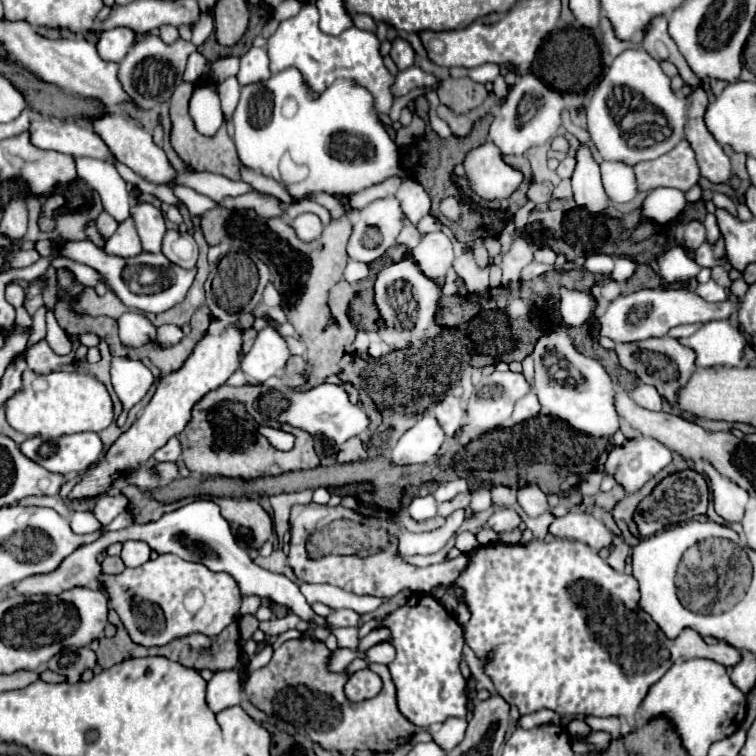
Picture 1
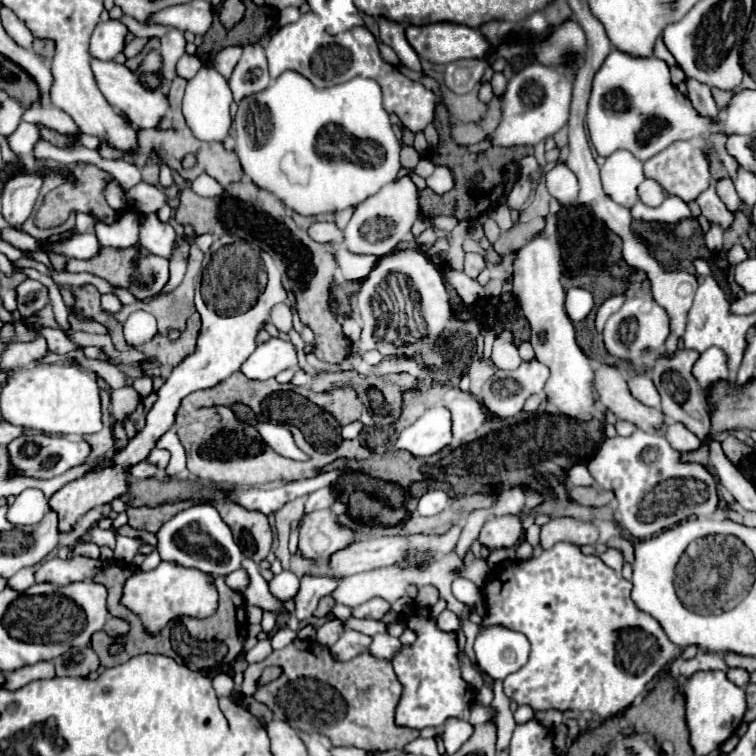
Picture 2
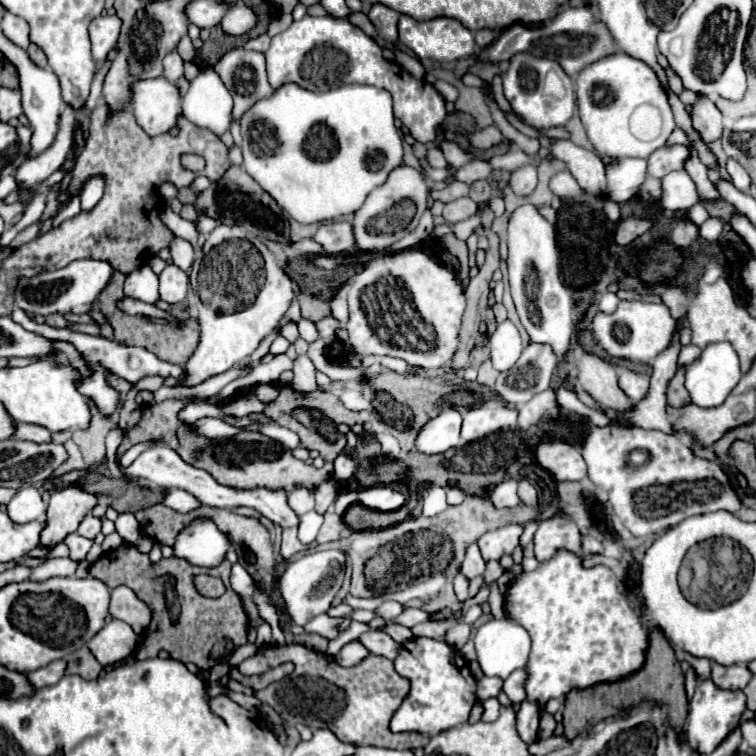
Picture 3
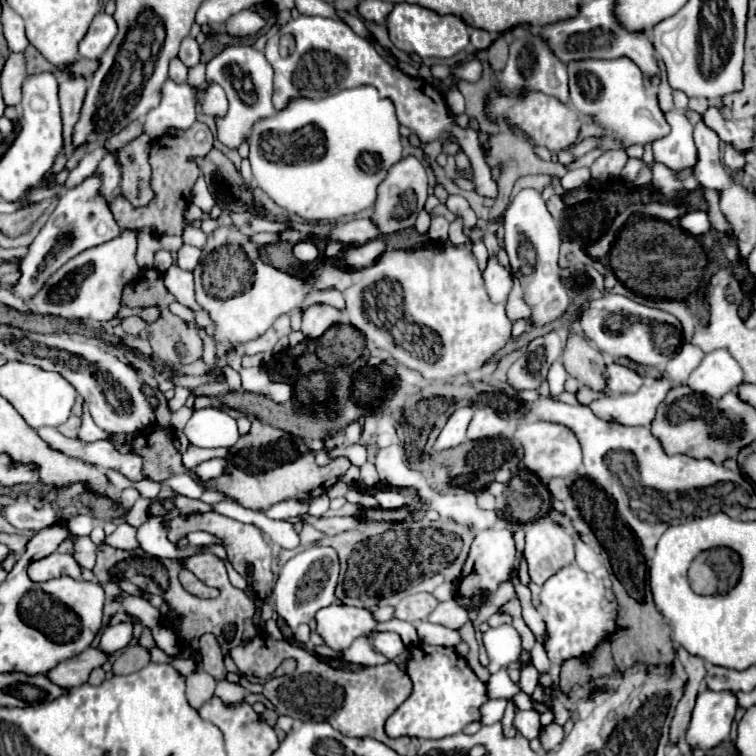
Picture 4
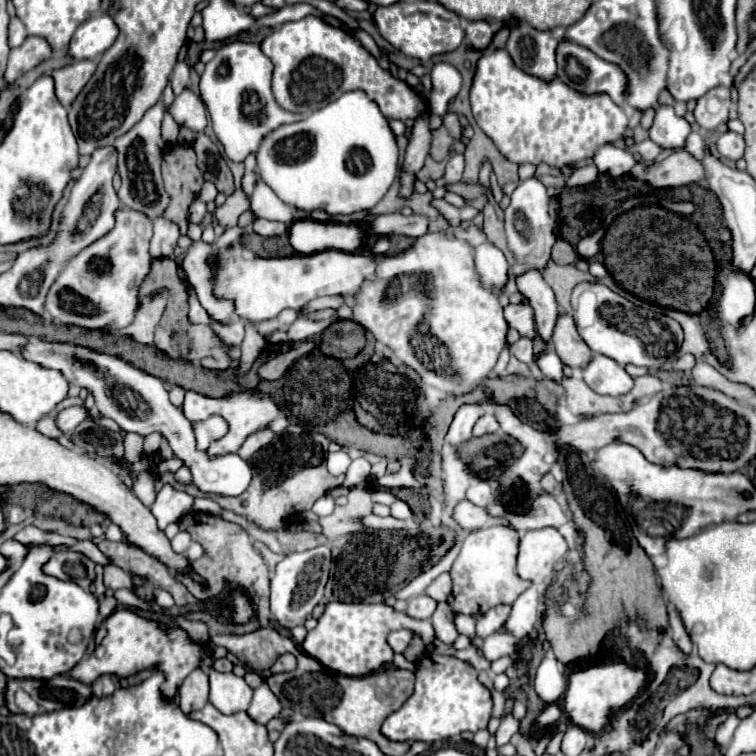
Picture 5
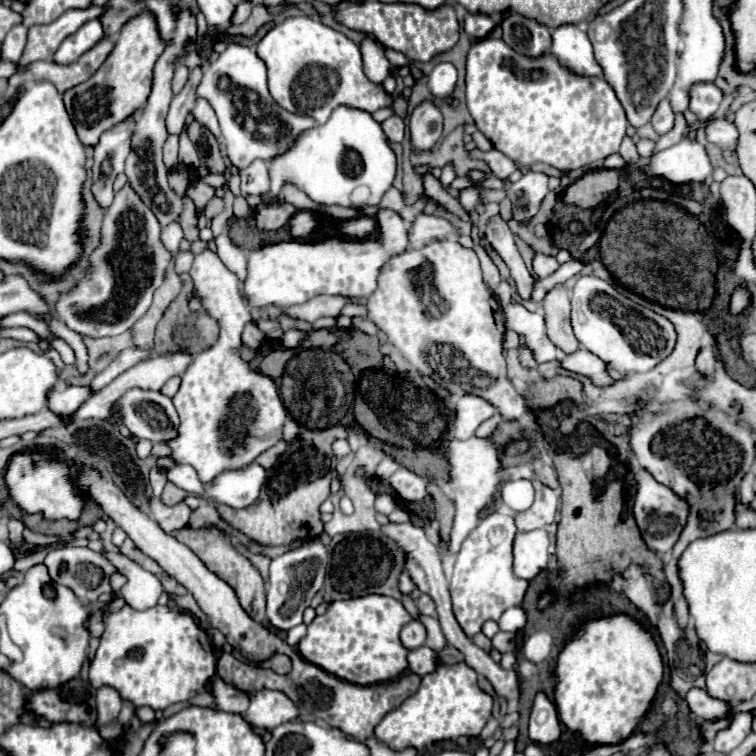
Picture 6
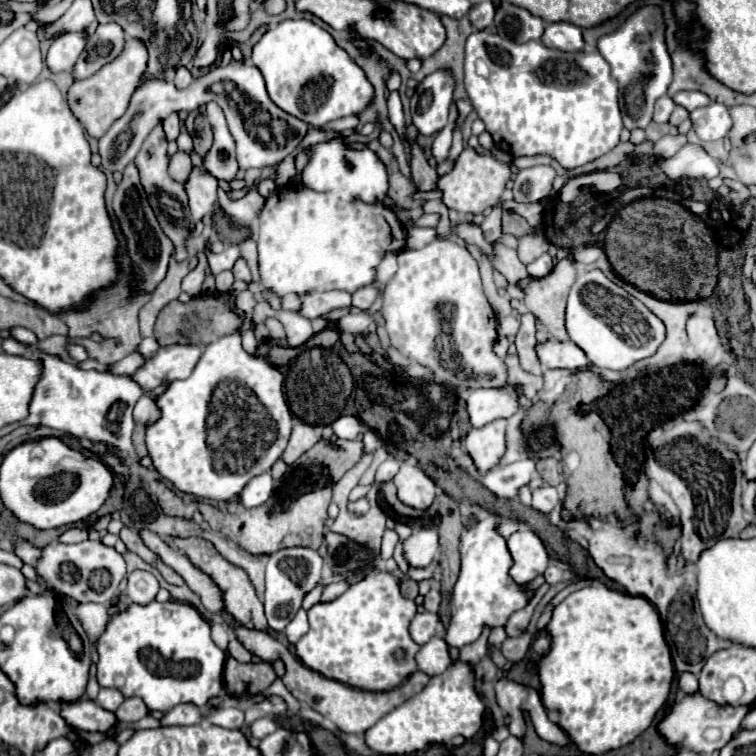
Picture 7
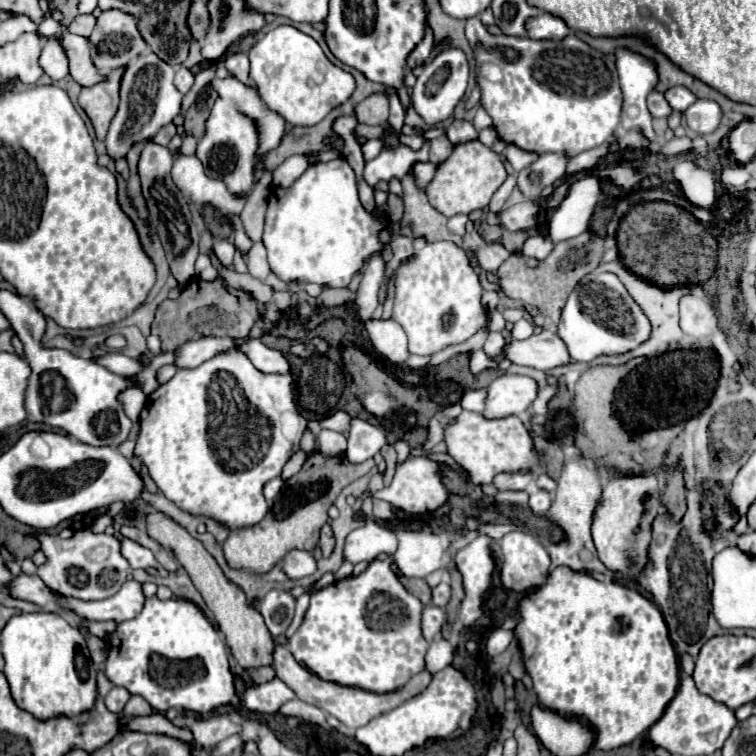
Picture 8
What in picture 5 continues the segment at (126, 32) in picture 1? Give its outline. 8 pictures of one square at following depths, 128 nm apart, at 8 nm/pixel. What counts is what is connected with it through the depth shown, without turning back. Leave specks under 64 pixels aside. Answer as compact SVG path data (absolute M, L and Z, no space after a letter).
M110 14L92 16L74 32L68 54L74 60L96 60L114 44L116 36L118 28Z

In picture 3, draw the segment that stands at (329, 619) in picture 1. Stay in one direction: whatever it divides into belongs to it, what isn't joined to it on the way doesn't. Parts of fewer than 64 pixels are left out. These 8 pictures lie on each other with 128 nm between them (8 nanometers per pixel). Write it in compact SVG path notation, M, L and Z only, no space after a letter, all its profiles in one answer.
M382 602L378 608L376 608L376 616L384 618L384 620L390 620L390 618L396 618L400 612L402 612L402 604L398 602Z

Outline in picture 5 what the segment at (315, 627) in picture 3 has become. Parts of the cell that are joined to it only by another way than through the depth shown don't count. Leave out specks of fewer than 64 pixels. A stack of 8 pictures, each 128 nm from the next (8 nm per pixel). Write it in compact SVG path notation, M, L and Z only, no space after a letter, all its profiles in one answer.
M328 602L324 606L324 614L318 620L318 626L308 632L302 650L316 658L326 668L340 672L344 676L366 676L368 672L376 672L384 664L392 662L392 648L388 648L386 636L396 628L408 628L418 634L424 642L432 642L434 626L428 620L426 624L404 616L402 612L392 610L386 604L344 604L344 602Z

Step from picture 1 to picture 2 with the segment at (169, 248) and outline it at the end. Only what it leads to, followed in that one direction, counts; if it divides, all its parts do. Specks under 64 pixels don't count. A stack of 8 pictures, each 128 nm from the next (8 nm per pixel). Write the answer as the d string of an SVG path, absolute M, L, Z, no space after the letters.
M178 236L176 238L176 248L174 254L170 258L170 272L172 272L172 280L168 282L168 288L164 288L162 294L172 292L184 278L186 272L186 264L188 264L188 256L190 256L190 242L186 236Z

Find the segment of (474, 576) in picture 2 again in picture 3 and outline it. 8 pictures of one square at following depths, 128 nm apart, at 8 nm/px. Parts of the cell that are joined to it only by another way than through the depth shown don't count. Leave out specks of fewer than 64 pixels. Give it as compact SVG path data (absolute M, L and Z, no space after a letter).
M496 582L490 586L488 604L490 604L490 610L492 610L494 618L504 618L504 616L506 616L506 610L504 610L504 598L502 598L502 594L500 594Z

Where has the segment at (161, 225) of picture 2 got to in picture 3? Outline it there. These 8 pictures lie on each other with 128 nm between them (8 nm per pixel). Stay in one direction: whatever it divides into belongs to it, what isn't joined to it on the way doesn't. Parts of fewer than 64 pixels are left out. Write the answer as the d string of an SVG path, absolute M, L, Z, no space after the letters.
M174 236L174 240L170 242L168 250L170 250L172 262L178 264L182 270L188 270L190 264L194 262L194 248L192 248L192 244L182 240L182 238L178 238L178 236Z

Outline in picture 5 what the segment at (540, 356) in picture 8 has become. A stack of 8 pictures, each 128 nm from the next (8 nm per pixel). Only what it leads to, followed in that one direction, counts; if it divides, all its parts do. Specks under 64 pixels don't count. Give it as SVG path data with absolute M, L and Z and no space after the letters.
M594 354L592 364L588 364L588 368L582 368L582 376L586 384L598 394L620 396L630 392L634 386L634 378L624 372L624 366L602 354Z

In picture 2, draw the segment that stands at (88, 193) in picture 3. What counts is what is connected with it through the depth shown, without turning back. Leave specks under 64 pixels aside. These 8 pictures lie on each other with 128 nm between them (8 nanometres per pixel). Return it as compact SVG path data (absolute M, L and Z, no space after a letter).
M129 208L122 213L115 225L106 224L96 220L96 236L104 248L136 248L144 254L144 248L138 244L139 238L139 212Z

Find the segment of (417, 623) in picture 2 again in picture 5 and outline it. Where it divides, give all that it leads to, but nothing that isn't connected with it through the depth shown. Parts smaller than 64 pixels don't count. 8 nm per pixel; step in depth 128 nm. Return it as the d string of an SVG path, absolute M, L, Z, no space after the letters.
M428 650L418 660L414 674L414 694L382 724L382 734L386 738L396 742L438 742L466 730L478 732L486 728L492 716L492 696L490 690L478 682L476 670L468 662L458 660L456 656L442 656Z

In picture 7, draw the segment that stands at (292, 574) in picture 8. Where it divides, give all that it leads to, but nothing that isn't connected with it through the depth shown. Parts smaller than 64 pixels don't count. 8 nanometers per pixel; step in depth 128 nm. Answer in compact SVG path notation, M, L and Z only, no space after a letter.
M284 548L278 550L270 556L268 568L266 568L266 596L264 596L264 606L266 606L266 618L268 626L276 632L282 632L296 612L302 606L304 594L310 592L314 586L318 586L322 574L322 556L318 550L312 548Z

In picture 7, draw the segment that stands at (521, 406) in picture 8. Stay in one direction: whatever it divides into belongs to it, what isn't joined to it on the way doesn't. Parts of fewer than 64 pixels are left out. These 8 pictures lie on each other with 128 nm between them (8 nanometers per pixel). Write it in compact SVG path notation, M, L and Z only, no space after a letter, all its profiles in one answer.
M480 388L474 390L468 400L468 414L470 414L470 426L480 428L496 418L510 418L518 410L518 392L508 388Z

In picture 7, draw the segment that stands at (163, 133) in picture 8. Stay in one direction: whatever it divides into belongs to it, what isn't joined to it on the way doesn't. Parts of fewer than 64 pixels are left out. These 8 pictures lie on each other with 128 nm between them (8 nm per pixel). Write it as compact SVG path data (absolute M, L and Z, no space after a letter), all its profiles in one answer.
M178 116L178 120L176 118L166 118L164 120L164 132L166 132L166 136L168 136L168 140L176 140L178 138L178 132L180 132L180 116Z

